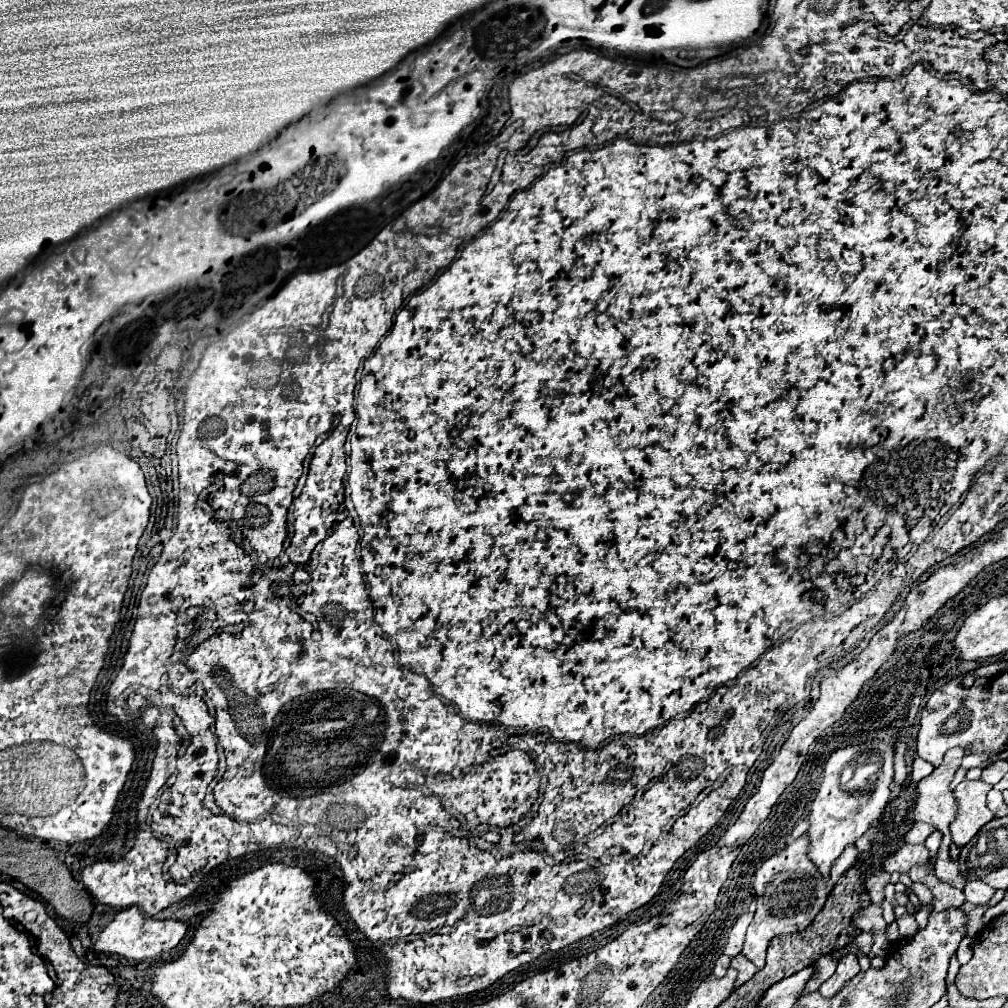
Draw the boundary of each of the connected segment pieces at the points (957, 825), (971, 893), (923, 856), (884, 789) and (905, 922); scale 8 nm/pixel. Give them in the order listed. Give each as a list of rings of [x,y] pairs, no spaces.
[[[963,780],[955,788],[959,802],[959,816],[951,824],[951,838],[961,848],[965,846],[995,814],[987,808],[987,792],[993,786],[983,780]]]
[[[971,880],[965,886],[965,898],[971,904],[987,904],[991,900],[991,896],[995,894],[995,888],[989,888],[985,884],[981,884],[981,880]]]
[[[901,844],[901,848],[885,860],[883,868],[889,874],[893,874],[893,872],[907,874],[915,864],[921,866],[927,860],[929,860],[929,852],[927,852],[925,846],[921,846],[921,844]]]
[[[861,744],[847,746],[829,756],[825,764],[825,776],[821,788],[811,804],[809,814],[809,860],[815,868],[829,878],[835,860],[843,854],[849,844],[855,844],[877,818],[881,818],[885,804],[891,798],[889,784],[893,782],[893,746]]]
[[[905,914],[904,916],[897,918],[899,939],[911,938],[913,934],[918,930],[918,924],[915,920],[915,916],[912,914]]]

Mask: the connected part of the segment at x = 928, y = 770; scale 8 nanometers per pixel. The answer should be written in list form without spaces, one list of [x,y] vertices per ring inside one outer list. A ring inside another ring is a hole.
[[[918,755],[915,757],[912,767],[910,777],[914,783],[918,783],[920,780],[931,774],[934,767],[920,758]]]

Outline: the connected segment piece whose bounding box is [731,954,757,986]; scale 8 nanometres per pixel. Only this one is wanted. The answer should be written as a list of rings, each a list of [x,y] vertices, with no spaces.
[[[739,954],[739,956],[735,956],[733,958],[733,962],[731,962],[731,966],[739,972],[739,978],[737,978],[737,986],[741,986],[741,984],[745,984],[755,972],[757,972],[757,968],[743,956],[743,954]]]

